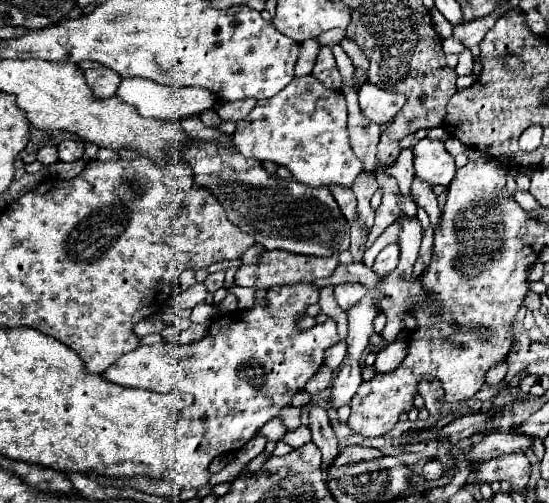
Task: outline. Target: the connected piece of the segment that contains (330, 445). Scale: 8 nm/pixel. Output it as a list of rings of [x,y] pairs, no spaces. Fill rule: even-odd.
[[[311,405],[311,411],[309,411],[309,429],[311,429],[313,441],[319,445],[321,453],[323,453],[321,469],[327,469],[333,463],[333,459],[337,457],[337,453],[339,453],[339,443],[335,439],[333,429],[331,429],[327,411],[321,409],[319,405]]]

